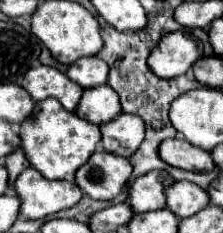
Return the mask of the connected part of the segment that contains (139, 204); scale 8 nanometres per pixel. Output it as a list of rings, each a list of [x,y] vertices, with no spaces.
[[[151,171],[143,177],[137,177],[129,185],[127,205],[133,209],[133,213],[147,213],[147,211],[163,209],[165,207],[163,191],[171,183],[173,179],[165,171]]]

